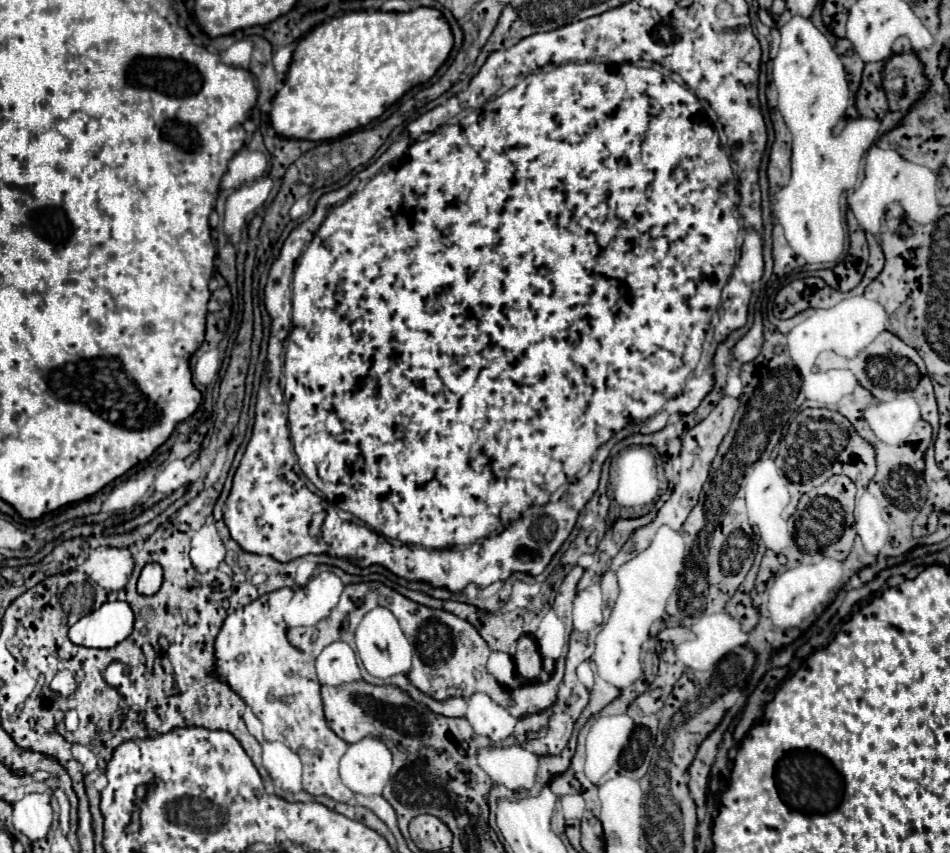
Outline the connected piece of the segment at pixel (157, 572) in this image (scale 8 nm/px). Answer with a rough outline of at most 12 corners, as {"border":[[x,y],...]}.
{"border":[[146,564],[138,578],[138,594],[154,596],[162,586],[162,568]]}

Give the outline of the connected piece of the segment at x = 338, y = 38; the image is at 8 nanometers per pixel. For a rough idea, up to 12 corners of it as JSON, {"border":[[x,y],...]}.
{"border":[[436,8],[346,12],[294,50],[270,122],[332,140],[428,82]]}

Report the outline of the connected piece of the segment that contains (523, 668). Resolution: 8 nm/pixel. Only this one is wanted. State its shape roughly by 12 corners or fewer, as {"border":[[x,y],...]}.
{"border":[[530,636],[518,640],[516,670],[526,680],[542,674],[542,656]]}

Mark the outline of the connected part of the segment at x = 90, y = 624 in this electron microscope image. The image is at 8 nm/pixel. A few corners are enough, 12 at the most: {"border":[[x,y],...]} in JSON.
{"border":[[126,601],[107,602],[70,628],[86,648],[114,648],[134,627]]}

